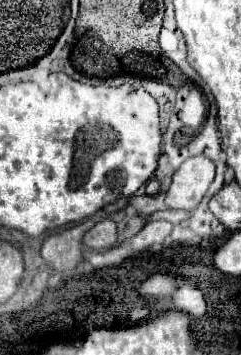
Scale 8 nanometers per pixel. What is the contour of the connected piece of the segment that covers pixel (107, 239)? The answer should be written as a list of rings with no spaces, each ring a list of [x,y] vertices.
[[[101,220],[97,226],[93,226],[85,238],[83,244],[91,250],[107,250],[115,244],[117,240],[117,232],[115,232],[115,224],[111,220]]]

